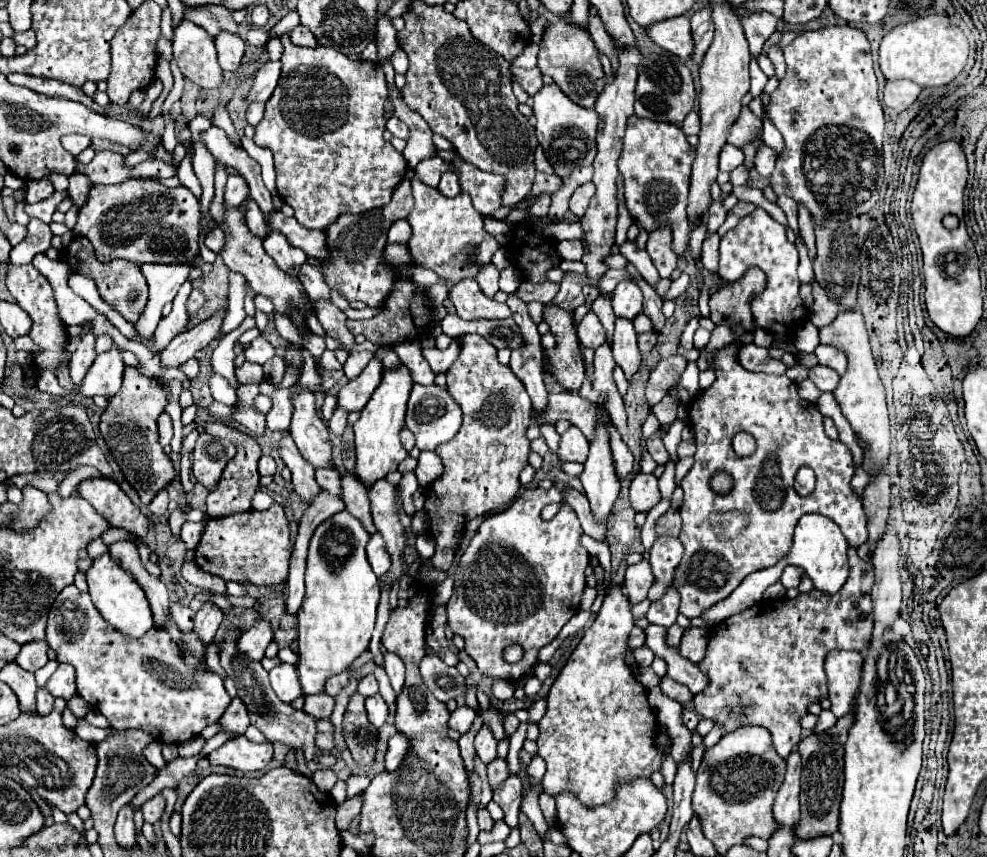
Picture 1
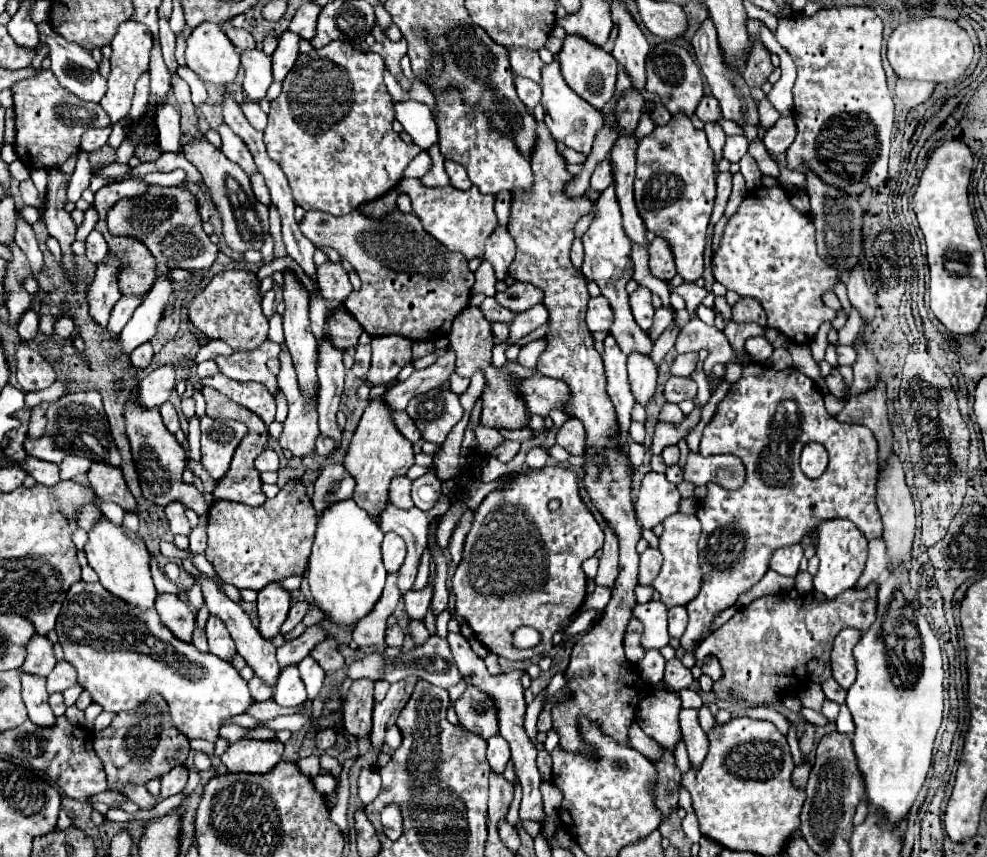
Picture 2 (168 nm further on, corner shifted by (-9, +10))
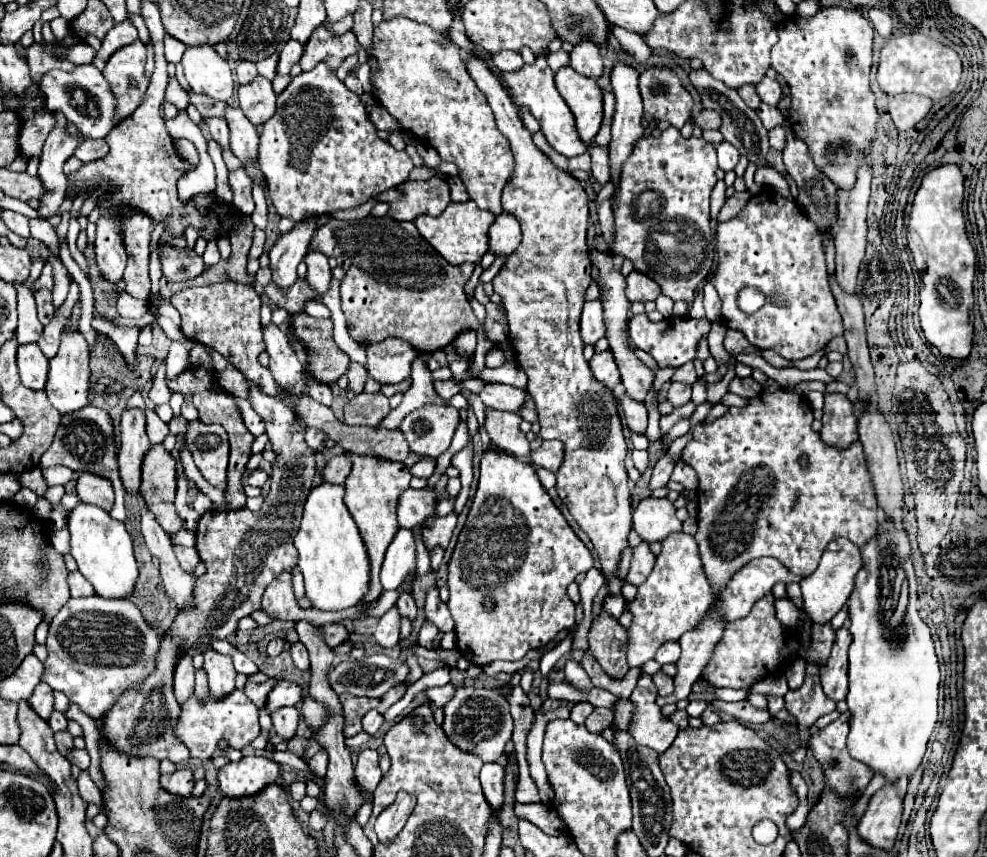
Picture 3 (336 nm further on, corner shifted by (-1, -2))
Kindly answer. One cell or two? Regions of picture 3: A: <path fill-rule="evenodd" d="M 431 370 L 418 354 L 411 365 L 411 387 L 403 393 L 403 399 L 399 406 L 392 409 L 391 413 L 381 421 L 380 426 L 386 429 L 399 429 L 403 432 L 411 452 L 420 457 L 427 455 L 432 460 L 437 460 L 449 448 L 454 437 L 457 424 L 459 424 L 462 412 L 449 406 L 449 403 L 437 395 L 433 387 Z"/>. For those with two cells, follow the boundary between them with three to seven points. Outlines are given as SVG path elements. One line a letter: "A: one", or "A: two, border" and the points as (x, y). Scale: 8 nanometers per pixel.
A: two, border (448, 406), (424, 404), (409, 412), (402, 419), (398, 428)

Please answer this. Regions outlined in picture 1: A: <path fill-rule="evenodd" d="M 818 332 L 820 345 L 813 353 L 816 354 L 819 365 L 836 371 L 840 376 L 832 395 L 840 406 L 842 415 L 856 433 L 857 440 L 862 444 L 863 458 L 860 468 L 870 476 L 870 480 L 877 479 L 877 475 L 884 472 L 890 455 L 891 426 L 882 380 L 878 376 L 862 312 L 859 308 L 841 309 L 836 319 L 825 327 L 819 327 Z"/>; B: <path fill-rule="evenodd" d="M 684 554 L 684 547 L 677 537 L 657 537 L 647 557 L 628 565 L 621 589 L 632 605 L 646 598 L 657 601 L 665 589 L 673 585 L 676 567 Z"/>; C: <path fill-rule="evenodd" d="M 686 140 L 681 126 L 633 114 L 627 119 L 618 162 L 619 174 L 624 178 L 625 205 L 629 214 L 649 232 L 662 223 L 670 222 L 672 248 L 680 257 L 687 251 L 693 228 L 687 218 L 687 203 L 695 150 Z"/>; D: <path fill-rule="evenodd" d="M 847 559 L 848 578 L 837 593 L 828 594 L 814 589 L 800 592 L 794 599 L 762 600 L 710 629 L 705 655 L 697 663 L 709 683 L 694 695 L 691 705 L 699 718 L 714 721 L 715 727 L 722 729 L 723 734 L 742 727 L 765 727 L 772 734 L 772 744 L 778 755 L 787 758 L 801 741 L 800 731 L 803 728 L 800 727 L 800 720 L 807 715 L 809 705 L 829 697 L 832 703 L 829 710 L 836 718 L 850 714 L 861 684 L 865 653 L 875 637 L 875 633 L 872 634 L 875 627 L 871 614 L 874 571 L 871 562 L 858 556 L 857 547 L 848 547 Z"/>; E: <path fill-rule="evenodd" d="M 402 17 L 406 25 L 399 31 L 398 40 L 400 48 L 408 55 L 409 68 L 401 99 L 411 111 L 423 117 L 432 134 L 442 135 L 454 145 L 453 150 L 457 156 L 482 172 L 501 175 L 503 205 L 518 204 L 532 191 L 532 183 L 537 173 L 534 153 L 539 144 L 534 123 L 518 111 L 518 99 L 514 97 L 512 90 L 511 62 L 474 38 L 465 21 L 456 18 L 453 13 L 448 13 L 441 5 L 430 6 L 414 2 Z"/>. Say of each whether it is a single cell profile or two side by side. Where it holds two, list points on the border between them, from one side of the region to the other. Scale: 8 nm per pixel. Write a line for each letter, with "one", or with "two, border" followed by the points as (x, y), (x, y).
A: two, border (820, 344), (836, 345), (845, 354), (848, 364), (845, 373), (840, 376)
B: two, border (647, 557), (646, 559), (649, 562), (650, 570), (654, 577), (647, 591), (647, 597)
C: one
D: two, border (864, 653), (854, 649), (841, 649), (832, 650), (825, 657), (823, 668), (829, 696)
E: one

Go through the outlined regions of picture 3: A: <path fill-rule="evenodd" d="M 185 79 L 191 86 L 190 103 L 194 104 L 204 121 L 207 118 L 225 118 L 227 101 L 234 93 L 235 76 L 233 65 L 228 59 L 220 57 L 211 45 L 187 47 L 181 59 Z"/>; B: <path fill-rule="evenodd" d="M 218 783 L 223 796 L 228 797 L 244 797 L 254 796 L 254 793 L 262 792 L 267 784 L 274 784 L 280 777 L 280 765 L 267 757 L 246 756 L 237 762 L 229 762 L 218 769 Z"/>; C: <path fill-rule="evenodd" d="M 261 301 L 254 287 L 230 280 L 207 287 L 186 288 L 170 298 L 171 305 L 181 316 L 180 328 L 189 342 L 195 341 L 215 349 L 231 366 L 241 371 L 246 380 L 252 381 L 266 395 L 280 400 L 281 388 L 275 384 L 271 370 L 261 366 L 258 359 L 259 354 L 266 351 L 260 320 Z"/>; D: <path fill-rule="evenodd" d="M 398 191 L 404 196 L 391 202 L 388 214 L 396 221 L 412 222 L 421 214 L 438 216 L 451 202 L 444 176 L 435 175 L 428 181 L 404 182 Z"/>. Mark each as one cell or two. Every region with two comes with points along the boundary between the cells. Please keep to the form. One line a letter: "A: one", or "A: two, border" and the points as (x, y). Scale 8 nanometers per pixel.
A: two, border (192, 92), (203, 93), (212, 96), (216, 100), (226, 102)
B: one
C: one
D: one

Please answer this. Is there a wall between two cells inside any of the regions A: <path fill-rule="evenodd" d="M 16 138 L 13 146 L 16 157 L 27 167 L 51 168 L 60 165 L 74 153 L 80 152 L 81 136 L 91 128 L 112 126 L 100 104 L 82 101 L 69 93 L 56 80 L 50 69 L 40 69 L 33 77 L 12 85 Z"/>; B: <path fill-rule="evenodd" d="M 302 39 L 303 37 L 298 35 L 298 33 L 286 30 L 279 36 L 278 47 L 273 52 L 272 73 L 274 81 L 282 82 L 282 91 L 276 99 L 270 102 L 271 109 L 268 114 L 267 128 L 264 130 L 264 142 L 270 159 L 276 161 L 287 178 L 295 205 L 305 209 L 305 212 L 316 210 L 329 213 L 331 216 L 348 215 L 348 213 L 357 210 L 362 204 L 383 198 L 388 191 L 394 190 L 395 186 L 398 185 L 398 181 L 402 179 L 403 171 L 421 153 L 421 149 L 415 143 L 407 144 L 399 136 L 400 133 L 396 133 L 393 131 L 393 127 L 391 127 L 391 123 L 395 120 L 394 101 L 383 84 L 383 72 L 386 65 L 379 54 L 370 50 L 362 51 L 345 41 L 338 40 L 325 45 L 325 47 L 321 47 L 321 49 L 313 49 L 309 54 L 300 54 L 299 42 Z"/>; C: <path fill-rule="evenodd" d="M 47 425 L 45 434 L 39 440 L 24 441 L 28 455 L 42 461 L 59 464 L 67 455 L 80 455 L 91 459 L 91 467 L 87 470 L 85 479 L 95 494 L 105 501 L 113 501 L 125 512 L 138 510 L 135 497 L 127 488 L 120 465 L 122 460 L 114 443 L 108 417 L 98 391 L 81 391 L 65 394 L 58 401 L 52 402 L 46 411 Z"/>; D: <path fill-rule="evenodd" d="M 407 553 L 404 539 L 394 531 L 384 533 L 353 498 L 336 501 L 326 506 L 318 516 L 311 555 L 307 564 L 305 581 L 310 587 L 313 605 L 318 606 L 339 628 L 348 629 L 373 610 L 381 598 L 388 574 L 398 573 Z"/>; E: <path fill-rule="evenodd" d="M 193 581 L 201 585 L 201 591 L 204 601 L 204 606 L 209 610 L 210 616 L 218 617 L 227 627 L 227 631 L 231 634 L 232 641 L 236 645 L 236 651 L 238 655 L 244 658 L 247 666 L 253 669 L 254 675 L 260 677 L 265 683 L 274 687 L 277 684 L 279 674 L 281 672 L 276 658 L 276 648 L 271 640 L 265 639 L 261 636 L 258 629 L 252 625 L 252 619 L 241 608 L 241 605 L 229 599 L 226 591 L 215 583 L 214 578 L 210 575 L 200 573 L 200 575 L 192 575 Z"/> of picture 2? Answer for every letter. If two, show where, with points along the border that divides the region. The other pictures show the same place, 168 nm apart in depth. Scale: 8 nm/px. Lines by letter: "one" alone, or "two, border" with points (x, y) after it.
A: one
B: two, border (299, 53), (291, 67), (282, 81)
C: two, border (92, 462), (99, 461), (119, 468)
D: two, border (384, 533), (381, 542), (381, 560), (387, 574)
E: one

